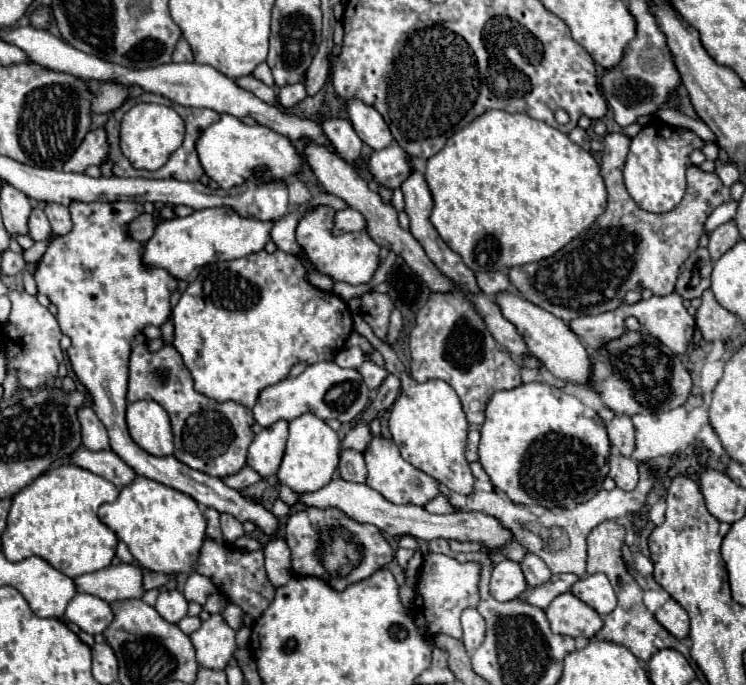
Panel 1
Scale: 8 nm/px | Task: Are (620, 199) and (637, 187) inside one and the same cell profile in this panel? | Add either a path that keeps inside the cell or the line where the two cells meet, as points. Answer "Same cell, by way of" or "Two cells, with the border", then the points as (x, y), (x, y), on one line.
Two cells, with the border (630, 149), (623, 169), (623, 179), (628, 194), (630, 194), (632, 200), (642, 210), (658, 214), (669, 212)

